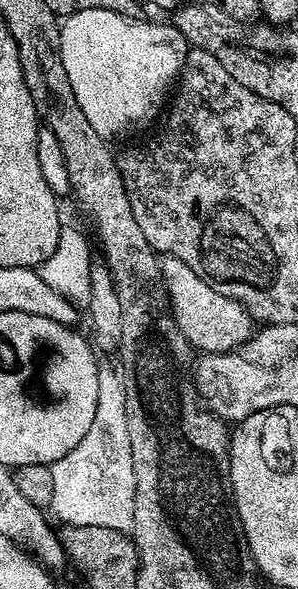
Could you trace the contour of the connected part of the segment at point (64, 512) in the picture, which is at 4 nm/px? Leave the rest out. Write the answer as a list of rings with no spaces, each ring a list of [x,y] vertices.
[[[101,363],[97,374],[95,419],[83,440],[68,456],[50,464],[52,500],[50,510],[70,526],[112,528],[129,533],[135,520],[136,478],[128,437],[127,394],[121,375]]]

